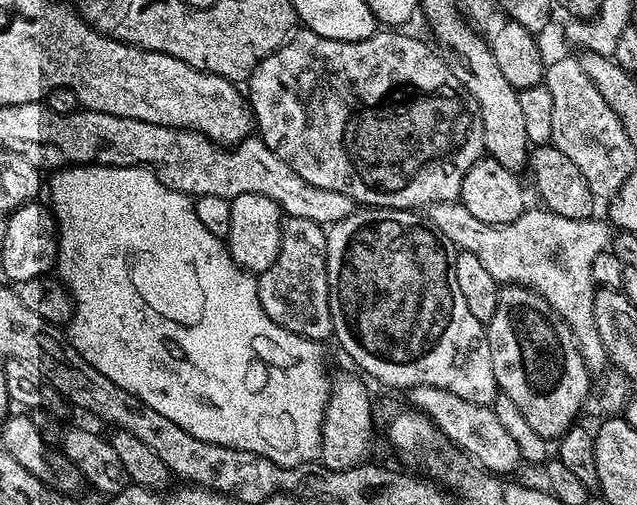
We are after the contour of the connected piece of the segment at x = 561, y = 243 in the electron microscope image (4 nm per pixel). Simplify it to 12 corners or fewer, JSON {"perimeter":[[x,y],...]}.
{"perimeter":[[457,201],[427,216],[499,283],[543,295],[590,374],[610,360],[591,263],[604,220],[526,208],[479,223]]}

